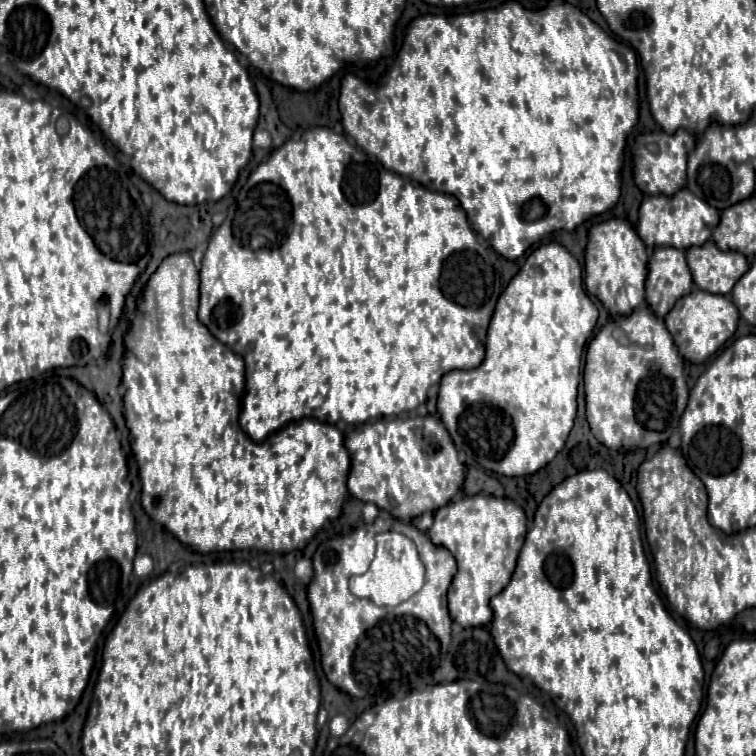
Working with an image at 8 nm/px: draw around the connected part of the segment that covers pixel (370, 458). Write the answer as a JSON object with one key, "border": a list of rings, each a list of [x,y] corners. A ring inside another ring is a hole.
{"border":[[[410,416],[392,420],[372,420],[356,426],[346,436],[346,448],[352,456],[352,468],[348,476],[348,490],[362,502],[372,502],[380,510],[390,512],[398,520],[412,520],[424,512],[436,512],[438,508],[452,502],[462,492],[466,480],[466,468],[458,460],[458,450],[448,436],[448,430],[436,416]]]}

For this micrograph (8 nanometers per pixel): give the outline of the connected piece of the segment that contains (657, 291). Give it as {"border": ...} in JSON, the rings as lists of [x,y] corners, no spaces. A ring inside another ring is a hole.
{"border":[[[656,248],[648,262],[646,302],[650,310],[664,318],[676,300],[692,292],[694,280],[686,264],[686,252],[678,248]]]}

